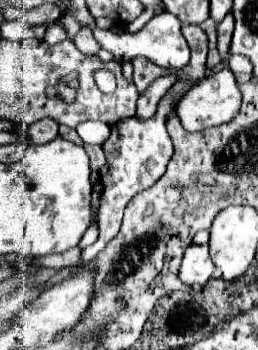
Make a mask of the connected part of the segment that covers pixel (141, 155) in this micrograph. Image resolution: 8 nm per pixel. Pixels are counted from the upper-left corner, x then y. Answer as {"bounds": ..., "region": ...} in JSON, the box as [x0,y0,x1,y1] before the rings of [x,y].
{"bounds":[81,80,197,262],"region":[[[179,80],[179,84],[175,84],[163,98],[161,102],[157,104],[157,112],[143,120],[143,118],[127,118],[127,120],[121,120],[117,122],[115,126],[111,126],[111,134],[109,138],[103,142],[103,152],[105,152],[105,158],[107,158],[107,164],[101,172],[101,184],[103,184],[103,194],[101,194],[101,208],[99,208],[99,218],[97,218],[97,224],[99,224],[99,238],[95,244],[87,246],[83,250],[83,260],[81,262],[91,262],[113,238],[115,234],[119,232],[119,226],[121,226],[121,218],[123,218],[123,210],[125,206],[129,204],[129,200],[151,188],[163,174],[165,174],[165,168],[167,168],[167,162],[171,160],[171,154],[173,154],[173,144],[171,144],[171,138],[165,130],[165,120],[167,116],[171,114],[173,106],[195,86],[197,82],[189,82],[189,80]]]}

